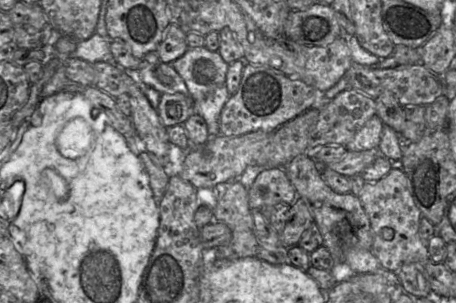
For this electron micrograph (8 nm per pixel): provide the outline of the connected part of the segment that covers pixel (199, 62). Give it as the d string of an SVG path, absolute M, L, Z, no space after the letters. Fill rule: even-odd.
M205 46L188 48L188 50L171 64L184 80L193 100L193 112L202 116L207 124L210 137L220 134L220 115L230 97L226 86L229 64L223 60L218 51L210 51Z

